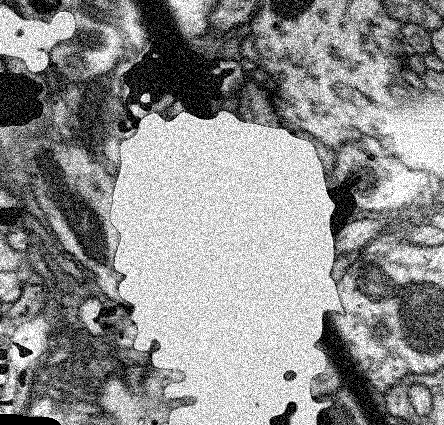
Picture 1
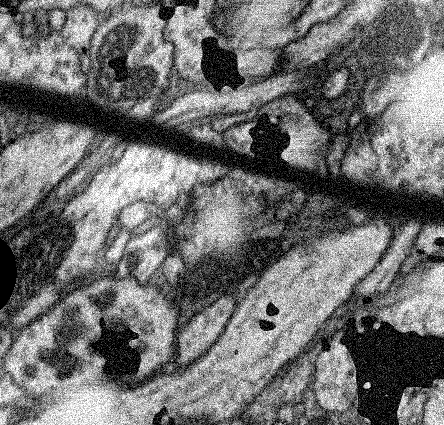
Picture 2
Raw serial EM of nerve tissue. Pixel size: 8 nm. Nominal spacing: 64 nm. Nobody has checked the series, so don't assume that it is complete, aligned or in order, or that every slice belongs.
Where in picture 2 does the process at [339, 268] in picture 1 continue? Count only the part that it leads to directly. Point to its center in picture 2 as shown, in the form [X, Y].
[253, 39]

